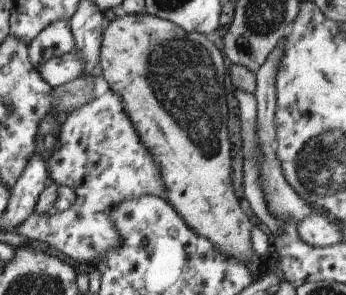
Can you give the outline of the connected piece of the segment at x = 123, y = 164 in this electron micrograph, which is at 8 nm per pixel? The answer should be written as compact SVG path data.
M109 89L100 98L92 99L88 104L67 114L58 128L57 137L56 148L45 156L46 168L48 168L50 181L74 190L76 202L72 208L55 211L50 215L40 215L35 210L20 226L16 226L16 232L25 236L29 242L64 253L77 267L89 270L90 266L95 264L104 252L110 252L110 250L116 250L122 246L122 236L110 218L112 208L116 204L120 204L122 200L136 198L136 196L154 195L166 200L164 182L160 176L160 168L156 166L152 154L146 150L146 146L140 140L141 136L138 136L128 114L124 112L124 100L120 98L118 92L112 92Z

